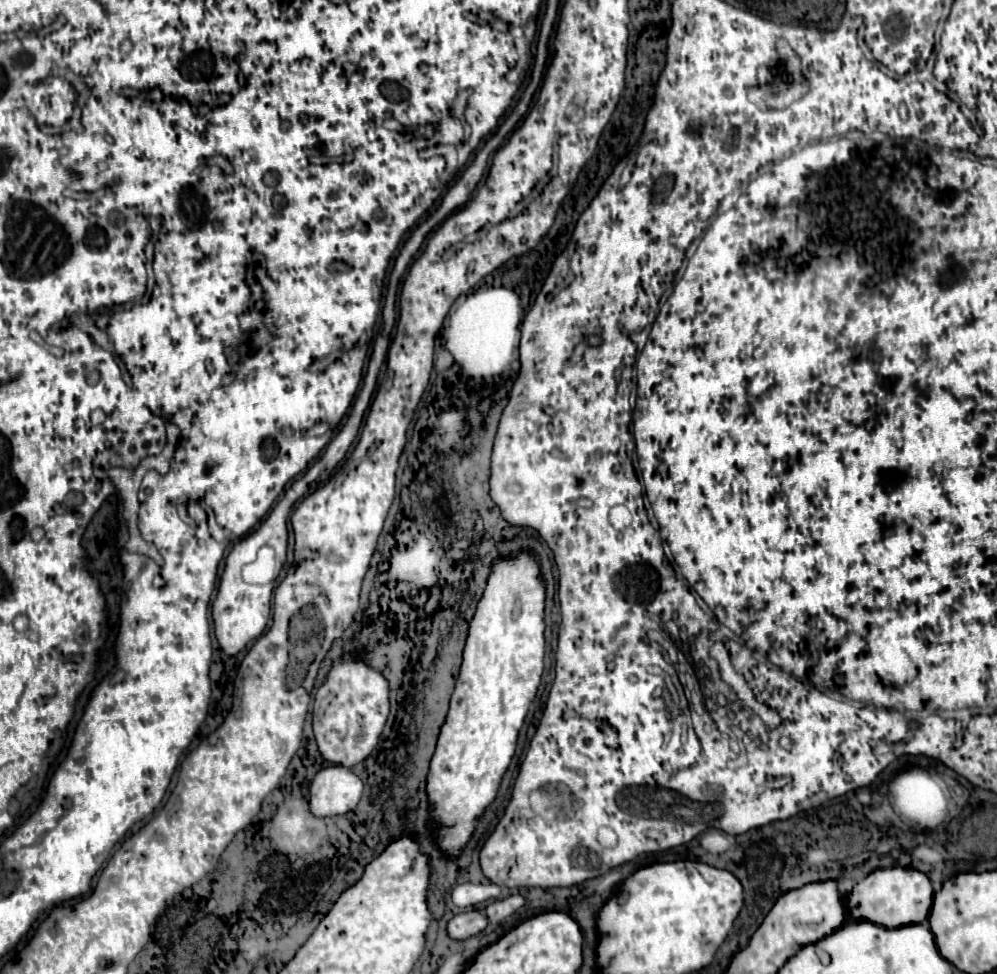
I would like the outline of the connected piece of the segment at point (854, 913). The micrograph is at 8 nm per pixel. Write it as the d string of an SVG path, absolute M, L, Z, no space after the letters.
M901 866L875 870L865 880L861 880L849 892L849 898L847 898L847 910L851 918L871 920L887 928L925 922L929 916L931 904L933 904L931 880L915 868L901 868Z

